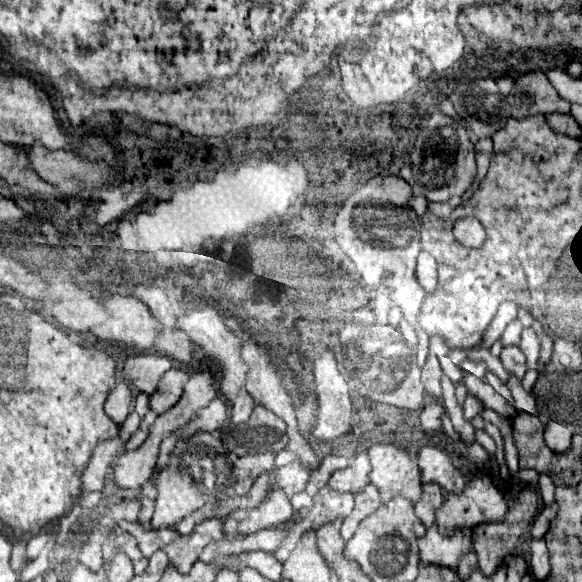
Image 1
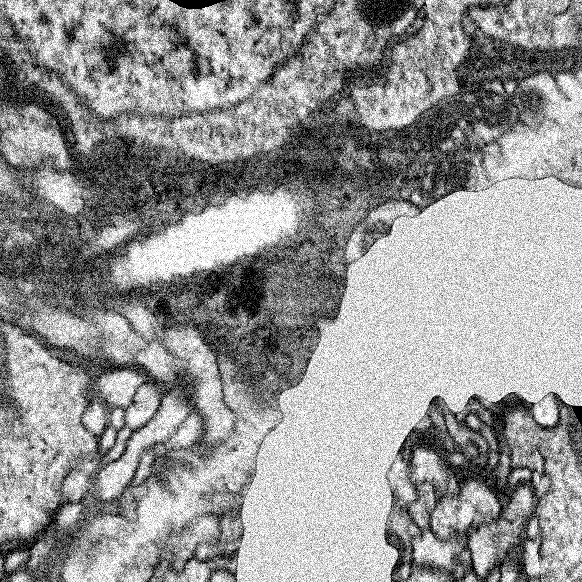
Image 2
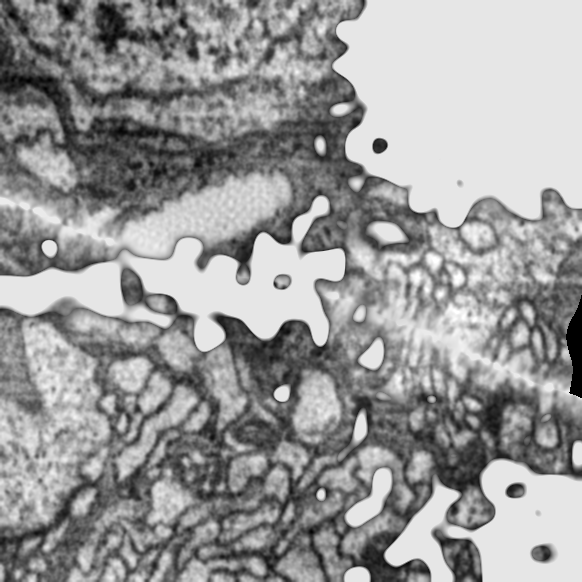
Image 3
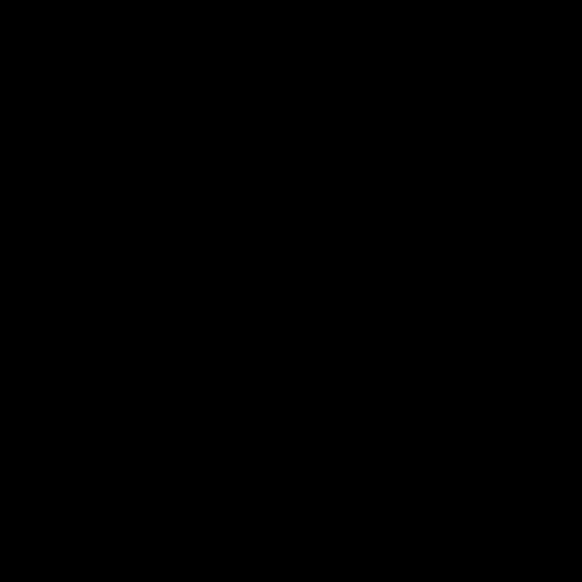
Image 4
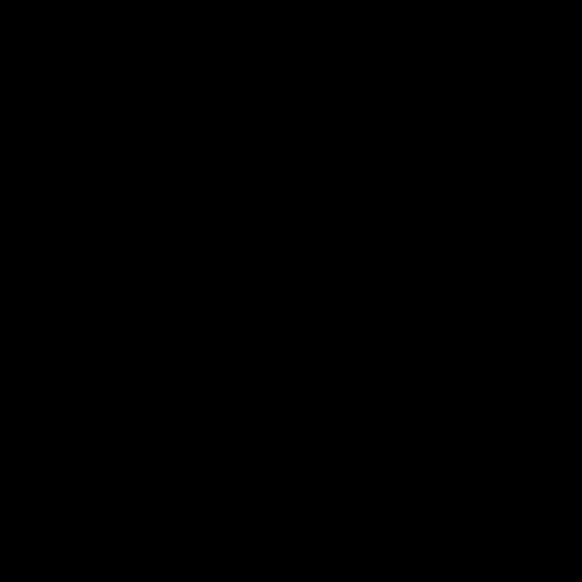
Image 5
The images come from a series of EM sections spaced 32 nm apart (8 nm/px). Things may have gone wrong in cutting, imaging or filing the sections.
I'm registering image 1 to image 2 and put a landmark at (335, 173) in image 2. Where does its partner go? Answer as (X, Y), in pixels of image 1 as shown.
(324, 148)

